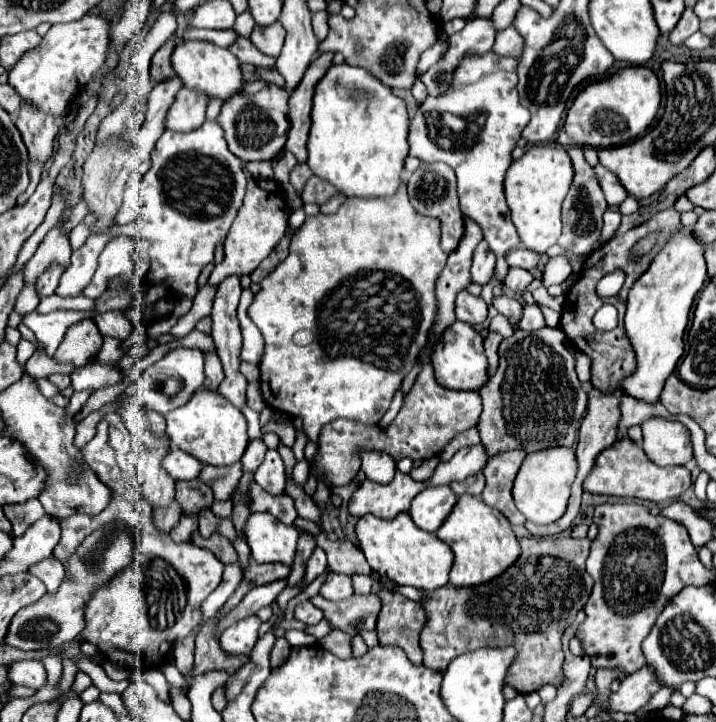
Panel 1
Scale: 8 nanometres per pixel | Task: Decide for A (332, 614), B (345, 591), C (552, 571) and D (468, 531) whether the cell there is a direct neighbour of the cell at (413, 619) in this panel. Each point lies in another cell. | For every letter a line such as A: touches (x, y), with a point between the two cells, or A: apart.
A: touches (379, 608)
B: apart
C: touches (420, 632)
D: apart

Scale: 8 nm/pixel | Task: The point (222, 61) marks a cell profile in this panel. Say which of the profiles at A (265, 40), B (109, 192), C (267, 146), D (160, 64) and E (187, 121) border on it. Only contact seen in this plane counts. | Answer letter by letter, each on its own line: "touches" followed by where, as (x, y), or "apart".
A: apart
B: touches (180, 78)
C: touches (236, 93)
D: touches (171, 57)
E: touches (196, 91)

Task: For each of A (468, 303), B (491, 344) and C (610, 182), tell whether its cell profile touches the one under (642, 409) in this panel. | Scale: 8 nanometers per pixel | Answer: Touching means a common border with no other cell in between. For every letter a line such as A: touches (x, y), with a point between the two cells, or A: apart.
A: apart
B: apart
C: apart

